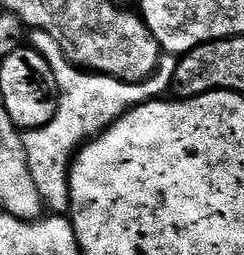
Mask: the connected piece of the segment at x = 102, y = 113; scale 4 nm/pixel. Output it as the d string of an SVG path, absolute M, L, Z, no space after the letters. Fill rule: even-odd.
M34 29L30 33L29 44L37 50L37 54L41 54L41 58L45 58L45 62L49 62L49 70L53 70L53 78L59 91L59 105L49 123L23 132L29 174L33 174L33 183L37 185L37 194L41 194L44 209L51 214L67 214L71 210L69 174L76 151L88 140L103 132L124 112L147 100L154 100L170 93L175 81L177 60L170 54L164 55L158 68L148 79L132 82L78 68L65 54L65 50L57 46L57 38L53 38L53 34L45 30Z

